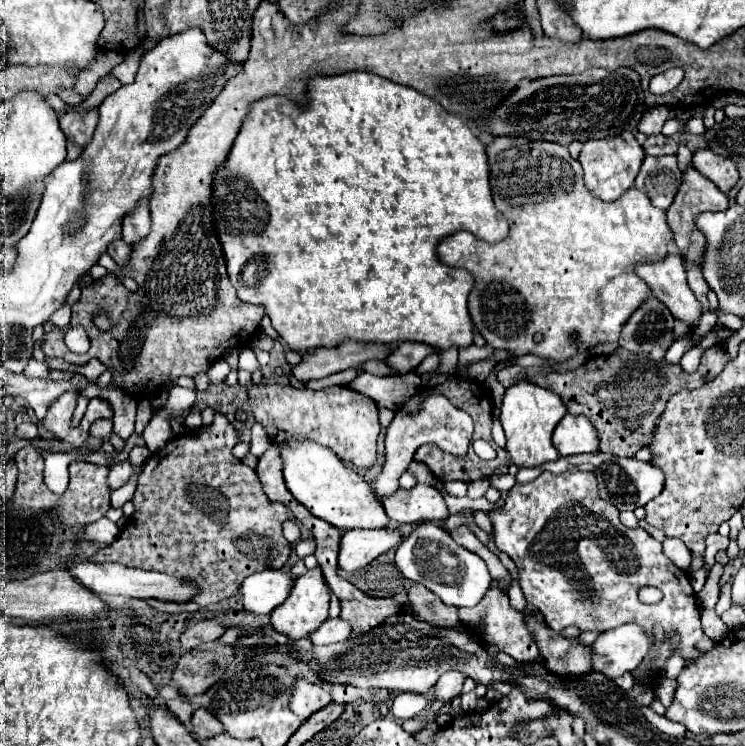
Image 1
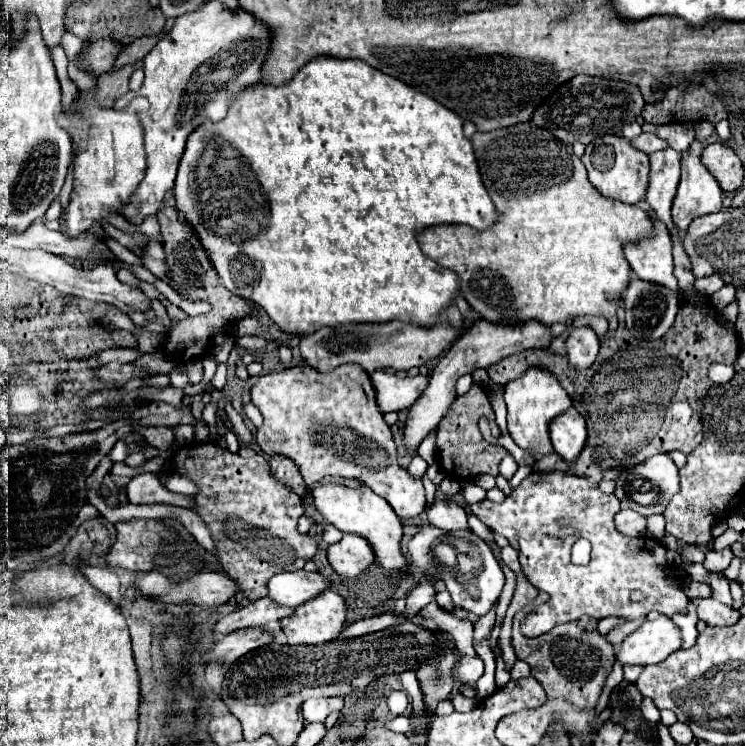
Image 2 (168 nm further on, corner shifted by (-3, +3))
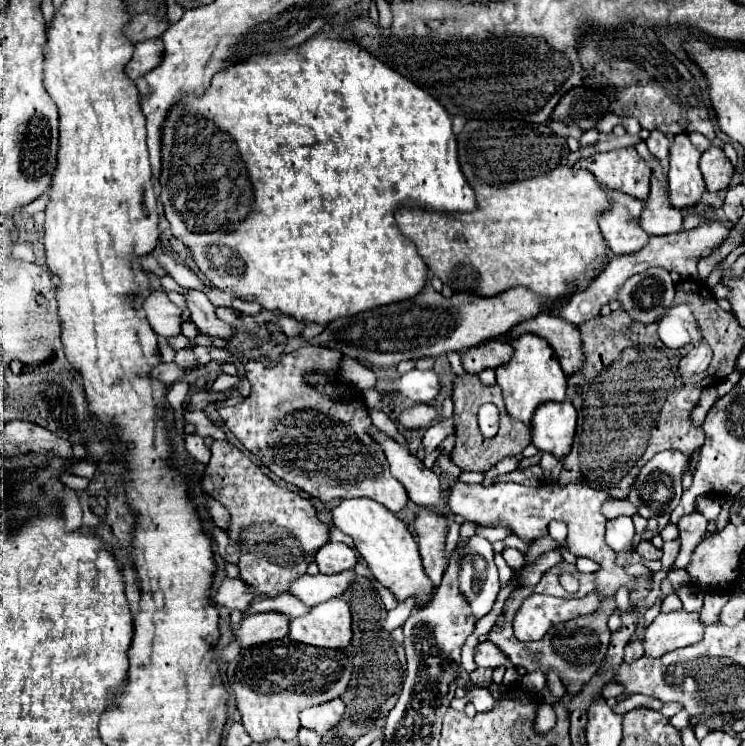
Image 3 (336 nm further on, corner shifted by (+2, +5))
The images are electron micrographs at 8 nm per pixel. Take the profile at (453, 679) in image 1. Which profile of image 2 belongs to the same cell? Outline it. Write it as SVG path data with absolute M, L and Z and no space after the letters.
M459 657L453 665L453 677L459 685L473 685L483 675L483 661L479 657Z

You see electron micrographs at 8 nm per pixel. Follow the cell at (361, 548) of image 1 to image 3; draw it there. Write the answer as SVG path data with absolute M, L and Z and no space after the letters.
M326 543L326 547L320 547L320 551L316 553L314 561L318 563L318 569L324 575L334 575L354 569L356 551L346 547L344 543Z

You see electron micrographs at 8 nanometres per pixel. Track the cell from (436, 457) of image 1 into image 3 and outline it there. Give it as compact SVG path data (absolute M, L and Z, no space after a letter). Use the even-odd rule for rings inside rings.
M460 375L454 381L454 421L456 421L456 447L450 455L450 459L462 467L464 471L488 471L494 467L496 461L500 461L504 455L520 455L524 451L524 447L530 445L530 429L516 419L510 419L510 415L504 409L504 399L502 399L502 389L498 385L482 385L478 375ZM484 403L494 403L500 409L500 431L496 437L486 439L482 437L480 429L478 429L478 409Z

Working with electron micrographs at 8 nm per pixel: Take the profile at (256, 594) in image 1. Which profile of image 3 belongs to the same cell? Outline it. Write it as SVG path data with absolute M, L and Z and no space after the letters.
M342 571L338 575L304 575L290 585L290 593L306 605L314 607L328 599L340 597L354 583L354 571Z

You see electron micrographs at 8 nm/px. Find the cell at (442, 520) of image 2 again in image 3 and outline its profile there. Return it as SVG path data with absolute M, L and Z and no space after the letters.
M372 425L366 431L370 431L370 437L382 447L390 463L390 473L406 487L408 497L420 507L438 507L442 495L440 481L434 475L434 471L426 469L426 465L418 457L414 457L406 445L396 443L376 425Z

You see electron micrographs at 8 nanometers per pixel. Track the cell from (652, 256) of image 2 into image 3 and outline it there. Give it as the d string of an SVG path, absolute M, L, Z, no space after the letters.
M606 189L606 193L612 207L600 215L598 225L608 241L608 247L614 251L614 255L640 251L650 241L650 235L638 225L638 217L646 203L620 191Z

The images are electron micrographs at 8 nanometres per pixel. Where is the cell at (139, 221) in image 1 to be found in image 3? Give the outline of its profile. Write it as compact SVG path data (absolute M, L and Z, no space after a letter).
M188 289L184 293L184 297L188 301L190 319L196 323L200 333L210 335L210 337L220 337L220 339L230 339L234 335L232 325L228 325L216 317L216 307L208 301L208 297L202 291Z

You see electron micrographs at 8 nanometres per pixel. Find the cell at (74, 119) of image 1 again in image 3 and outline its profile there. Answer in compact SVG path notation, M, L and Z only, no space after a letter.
M148 39L136 45L132 61L126 65L126 73L130 79L138 79L152 71L162 61L162 39Z

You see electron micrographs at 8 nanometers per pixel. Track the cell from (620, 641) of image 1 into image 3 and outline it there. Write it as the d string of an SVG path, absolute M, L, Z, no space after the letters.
M684 609L660 613L646 629L642 645L648 657L660 657L662 653L698 643L702 639L702 631L704 623L700 621L700 613L688 613Z

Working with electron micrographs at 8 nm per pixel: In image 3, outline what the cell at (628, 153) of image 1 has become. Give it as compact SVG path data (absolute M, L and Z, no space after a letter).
M624 147L608 153L596 153L580 159L574 169L588 169L600 185L622 191L634 199L648 199L650 193L650 167L636 153L634 147Z

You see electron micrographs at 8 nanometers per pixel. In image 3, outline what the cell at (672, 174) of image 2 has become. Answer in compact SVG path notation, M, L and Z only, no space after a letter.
M652 131L646 139L646 145L654 157L660 159L662 165L668 165L668 151L670 151L670 139L662 131Z

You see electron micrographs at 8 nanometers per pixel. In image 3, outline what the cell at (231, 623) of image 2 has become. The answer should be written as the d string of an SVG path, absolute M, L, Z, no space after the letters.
M282 593L278 597L270 597L270 599L262 599L262 601L254 601L250 611L244 613L244 617L256 613L256 611L278 611L278 613L284 613L288 617L302 617L310 611L310 607L302 601L298 601L294 595L290 593Z

